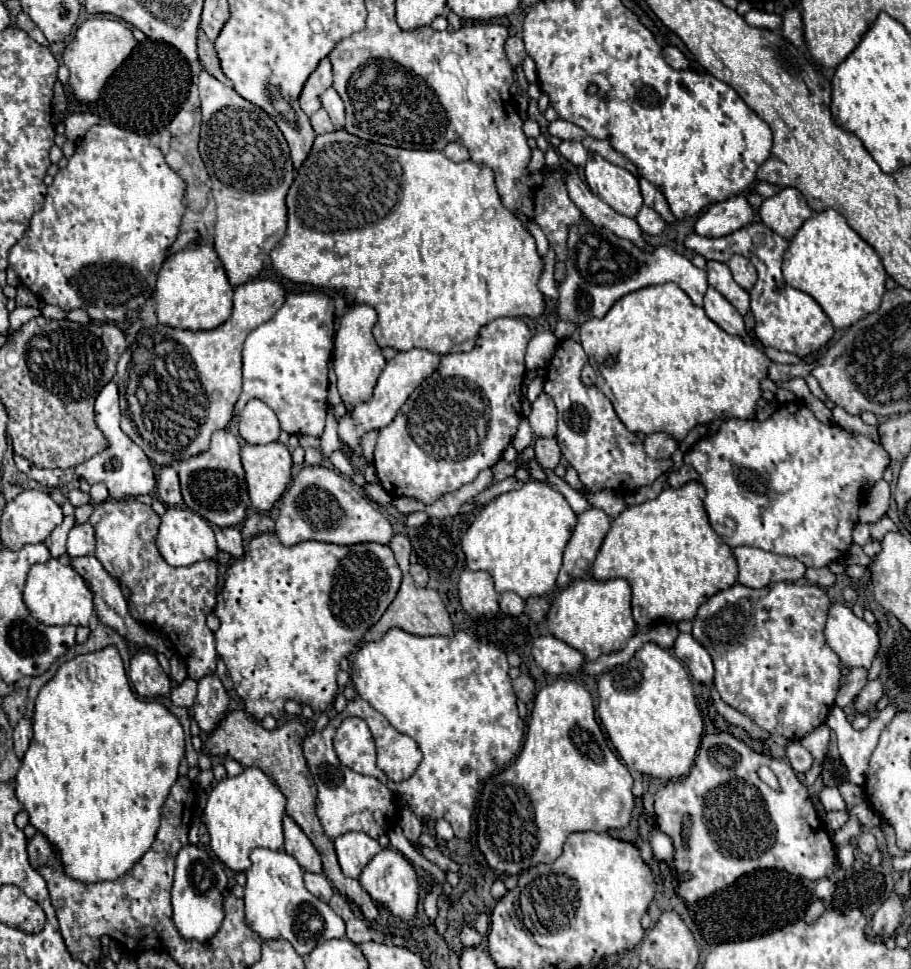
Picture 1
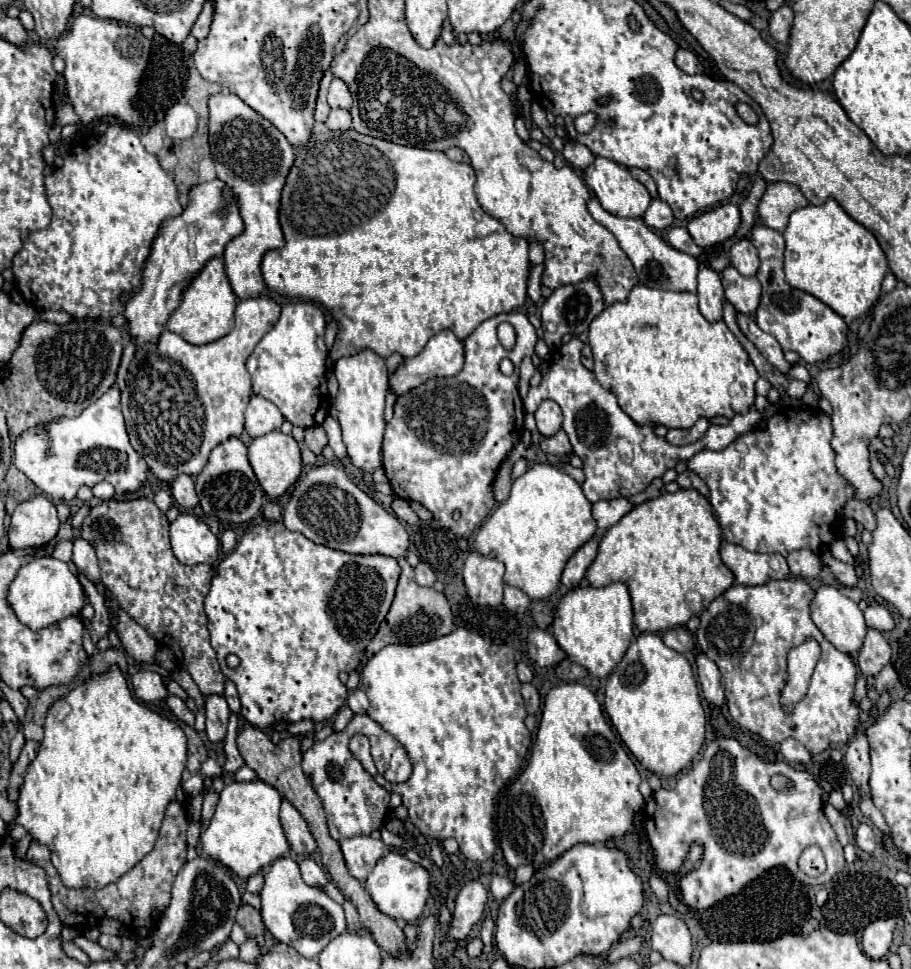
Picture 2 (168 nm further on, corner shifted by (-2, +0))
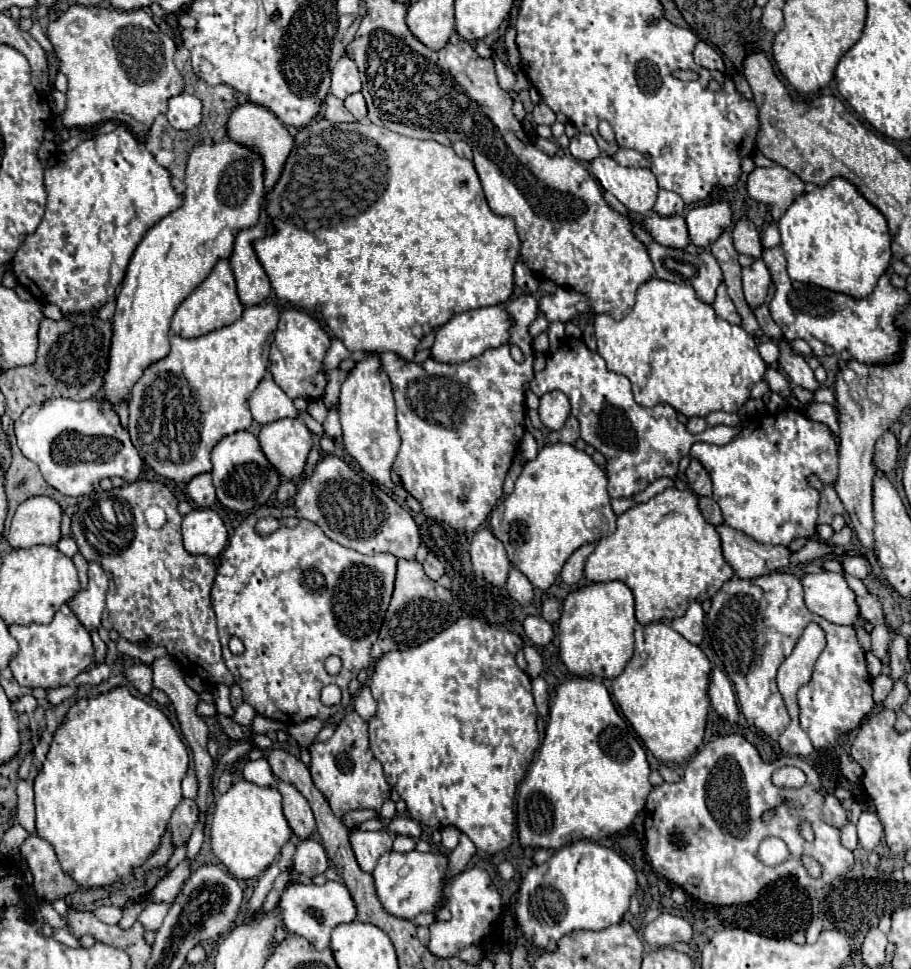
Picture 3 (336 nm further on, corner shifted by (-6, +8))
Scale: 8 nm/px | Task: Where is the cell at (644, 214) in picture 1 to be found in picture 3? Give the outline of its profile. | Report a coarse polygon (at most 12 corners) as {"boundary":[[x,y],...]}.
{"boundary":[[660,190],[654,212],[674,216],[686,210],[676,192]]}

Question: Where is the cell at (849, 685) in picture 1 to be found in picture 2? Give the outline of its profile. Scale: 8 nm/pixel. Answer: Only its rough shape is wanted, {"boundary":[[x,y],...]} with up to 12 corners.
{"boundary":[[868,630],[858,652],[864,678],[890,664],[890,644],[878,630]]}

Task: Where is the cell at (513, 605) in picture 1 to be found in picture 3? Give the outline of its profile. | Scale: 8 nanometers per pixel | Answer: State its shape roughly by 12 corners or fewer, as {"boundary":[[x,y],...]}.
{"boundary":[[516,568],[508,574],[508,594],[520,604],[534,598],[534,586]]}

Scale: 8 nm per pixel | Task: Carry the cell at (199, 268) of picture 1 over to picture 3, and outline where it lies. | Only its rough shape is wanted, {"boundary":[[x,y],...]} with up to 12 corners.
{"boundary":[[220,260],[178,306],[172,332],[198,338],[230,326],[244,306]]}

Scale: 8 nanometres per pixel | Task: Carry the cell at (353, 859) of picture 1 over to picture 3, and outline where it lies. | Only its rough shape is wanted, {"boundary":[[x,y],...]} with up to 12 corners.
{"boundary":[[386,830],[350,832],[350,844],[364,872],[392,850]]}

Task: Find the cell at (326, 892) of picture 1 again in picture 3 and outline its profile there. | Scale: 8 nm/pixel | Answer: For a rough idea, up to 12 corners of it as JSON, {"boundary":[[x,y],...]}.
{"boundary":[[312,838],[298,842],[294,870],[314,878],[328,868],[328,856]]}

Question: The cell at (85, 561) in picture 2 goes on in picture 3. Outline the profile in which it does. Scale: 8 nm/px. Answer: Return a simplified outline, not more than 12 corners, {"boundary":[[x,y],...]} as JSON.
{"boundary":[[88,568],[88,588],[68,600],[80,624],[94,632],[106,604],[108,576]]}

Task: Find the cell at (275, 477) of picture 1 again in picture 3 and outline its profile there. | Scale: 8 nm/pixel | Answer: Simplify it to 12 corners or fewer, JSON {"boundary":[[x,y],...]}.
{"boundary":[[300,418],[262,426],[260,446],[286,480],[312,450]]}

